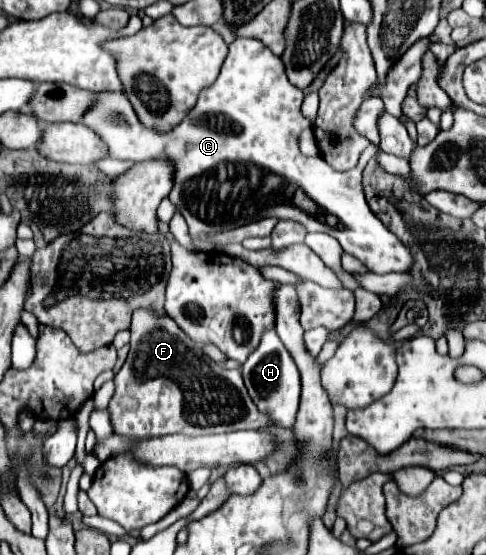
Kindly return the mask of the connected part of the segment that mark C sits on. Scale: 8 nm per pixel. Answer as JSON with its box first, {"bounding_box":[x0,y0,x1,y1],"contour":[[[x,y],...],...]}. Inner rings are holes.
{"bounding_box":[82,39,412,273],"contour":[[[236,39],[230,45],[230,53],[220,69],[218,79],[214,85],[206,87],[202,95],[198,95],[198,103],[188,111],[182,123],[166,133],[158,129],[148,129],[142,125],[138,115],[134,113],[130,101],[122,91],[112,93],[96,93],[98,103],[86,111],[82,123],[90,127],[100,139],[104,139],[108,147],[108,155],[120,161],[148,161],[148,159],[166,159],[174,167],[174,187],[170,191],[170,201],[178,207],[182,217],[186,219],[190,233],[220,233],[234,227],[242,227],[256,219],[276,217],[286,221],[296,221],[306,227],[306,231],[322,231],[338,239],[342,249],[356,259],[360,259],[370,271],[374,273],[392,273],[392,271],[408,271],[412,267],[412,253],[402,245],[380,219],[370,211],[364,191],[362,191],[362,169],[372,157],[376,156],[380,148],[371,144],[361,154],[358,165],[348,171],[332,169],[320,157],[306,157],[298,147],[298,135],[312,127],[312,121],[302,115],[302,99],[304,93],[298,91],[288,79],[286,69],[282,67],[282,59],[278,59],[270,49],[264,47],[258,39]],[[294,187],[300,187],[316,205],[320,207],[320,219],[306,215],[300,207],[290,203]]]}

